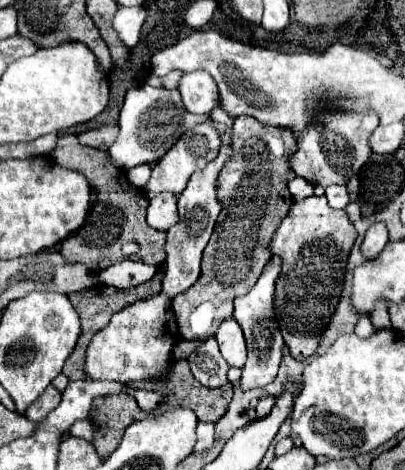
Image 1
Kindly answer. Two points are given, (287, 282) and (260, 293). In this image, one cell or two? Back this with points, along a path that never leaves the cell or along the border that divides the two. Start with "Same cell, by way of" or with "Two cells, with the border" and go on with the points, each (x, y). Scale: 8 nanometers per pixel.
Two cells, with the border (272, 257), (279, 257), (281, 261), (281, 271), (275, 284), (273, 306), (285, 348)

